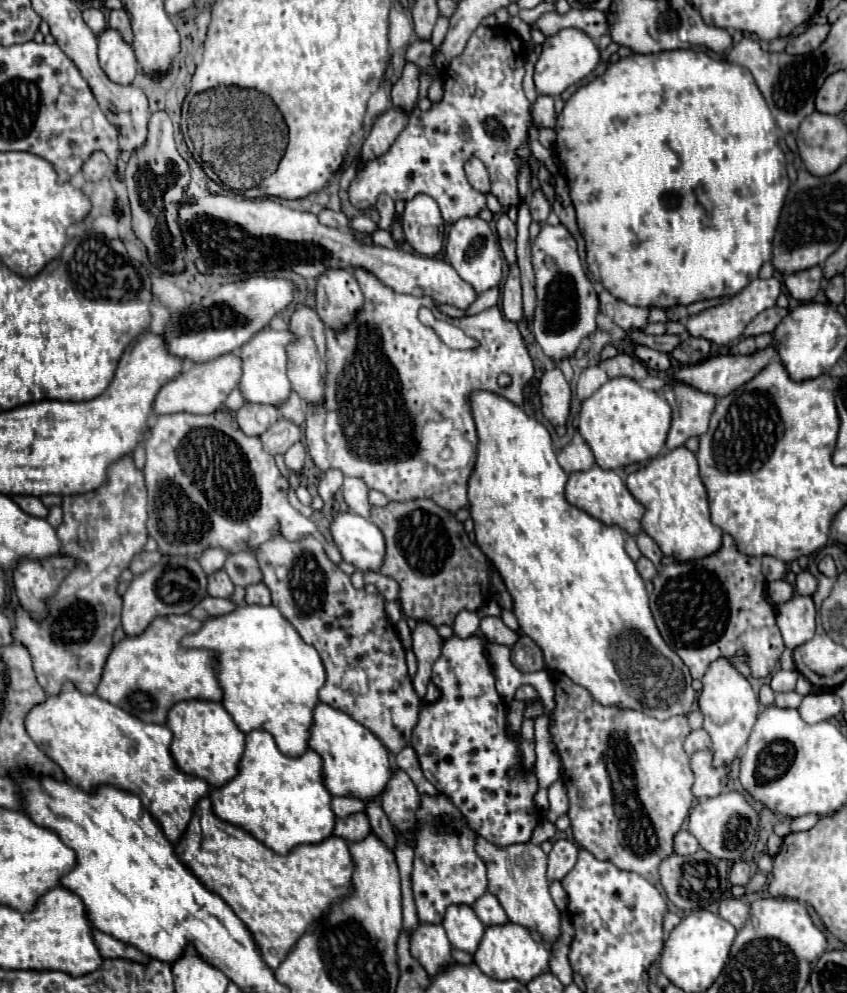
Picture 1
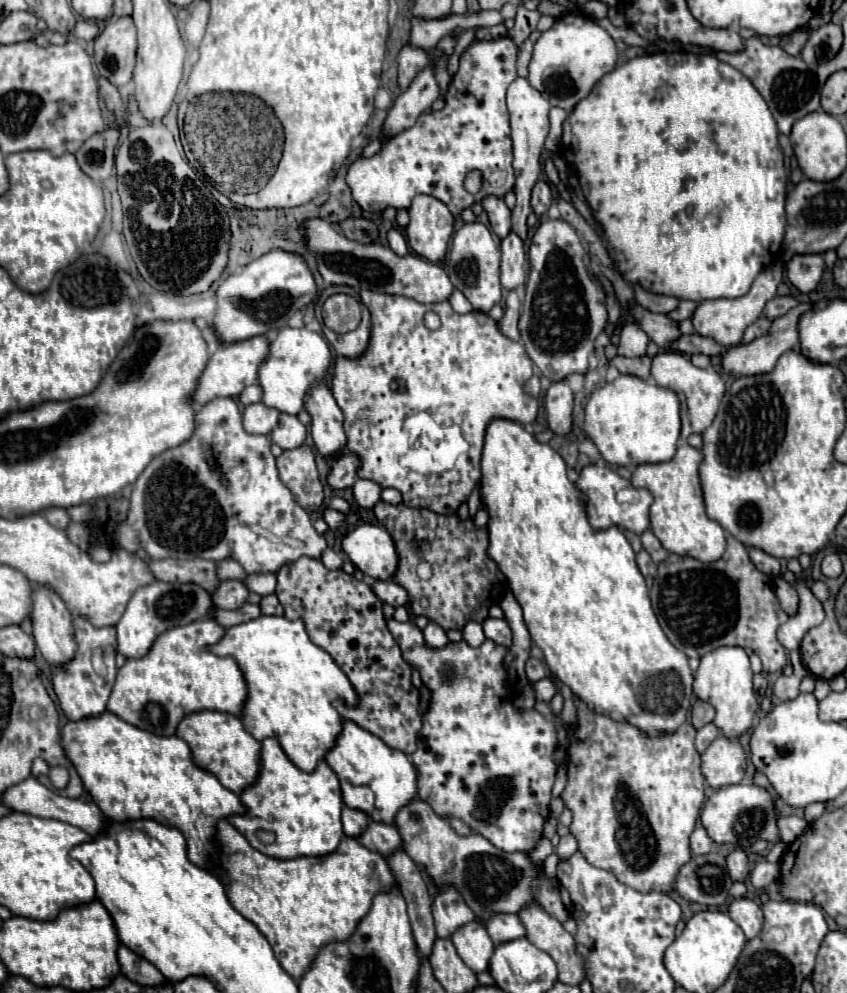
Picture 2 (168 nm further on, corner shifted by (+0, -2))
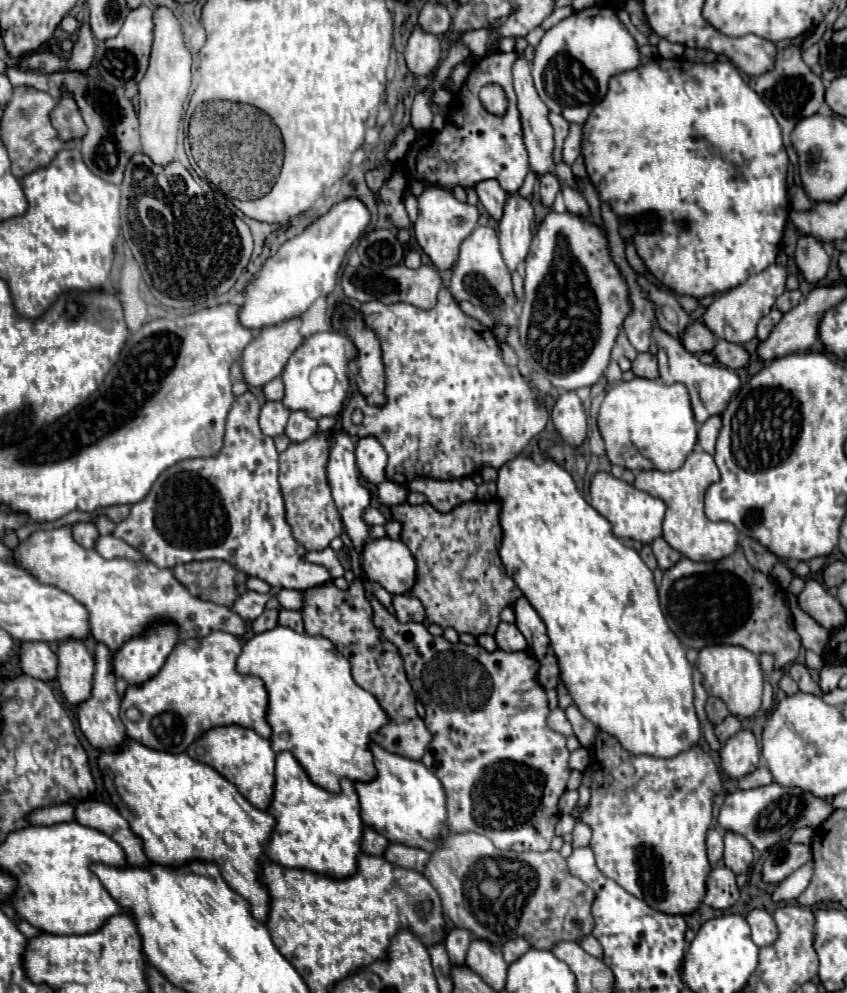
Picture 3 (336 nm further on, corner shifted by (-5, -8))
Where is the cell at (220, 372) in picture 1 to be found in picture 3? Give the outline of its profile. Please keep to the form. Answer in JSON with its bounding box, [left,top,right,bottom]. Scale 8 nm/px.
[242,320,302,388]

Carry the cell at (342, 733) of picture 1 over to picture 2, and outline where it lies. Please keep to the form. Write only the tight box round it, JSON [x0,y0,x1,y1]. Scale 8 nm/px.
[325,722,417,826]

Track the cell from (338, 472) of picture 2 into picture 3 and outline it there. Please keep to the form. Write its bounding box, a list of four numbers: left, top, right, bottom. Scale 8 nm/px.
[356,438,386,484]

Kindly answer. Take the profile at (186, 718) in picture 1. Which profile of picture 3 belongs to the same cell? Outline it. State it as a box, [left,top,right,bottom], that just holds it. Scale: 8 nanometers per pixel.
[188,726,276,810]

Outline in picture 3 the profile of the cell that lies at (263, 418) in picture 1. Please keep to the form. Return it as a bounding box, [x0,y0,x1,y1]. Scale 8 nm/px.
[260,402,290,438]

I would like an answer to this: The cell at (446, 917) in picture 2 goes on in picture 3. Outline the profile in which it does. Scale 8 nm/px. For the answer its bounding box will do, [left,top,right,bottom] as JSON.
[444,926,472,964]

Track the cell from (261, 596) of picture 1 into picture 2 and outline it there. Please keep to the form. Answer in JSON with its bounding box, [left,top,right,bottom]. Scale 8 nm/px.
[261,594,283,616]

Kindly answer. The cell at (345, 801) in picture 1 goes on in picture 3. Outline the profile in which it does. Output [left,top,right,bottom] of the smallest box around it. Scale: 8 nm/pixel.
[360,826,388,856]

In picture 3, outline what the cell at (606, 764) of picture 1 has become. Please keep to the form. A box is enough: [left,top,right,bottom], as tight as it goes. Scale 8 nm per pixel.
[580,730,720,914]

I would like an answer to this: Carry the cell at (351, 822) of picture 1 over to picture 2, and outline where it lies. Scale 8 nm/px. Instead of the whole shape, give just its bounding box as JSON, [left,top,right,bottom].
[359,822,403,856]

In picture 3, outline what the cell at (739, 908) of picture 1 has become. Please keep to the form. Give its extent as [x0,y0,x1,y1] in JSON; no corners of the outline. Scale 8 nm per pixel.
[746,910,778,948]

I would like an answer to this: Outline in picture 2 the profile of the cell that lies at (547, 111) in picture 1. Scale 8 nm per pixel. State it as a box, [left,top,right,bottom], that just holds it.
[507,76,551,238]

